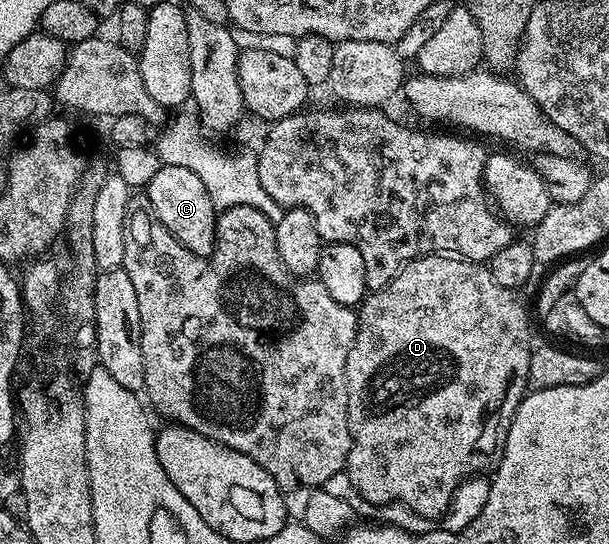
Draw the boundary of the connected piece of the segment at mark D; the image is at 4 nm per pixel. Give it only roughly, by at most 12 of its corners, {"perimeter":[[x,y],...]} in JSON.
{"perimeter":[[405,263],[346,362],[367,504],[446,514],[527,394],[489,266]]}

